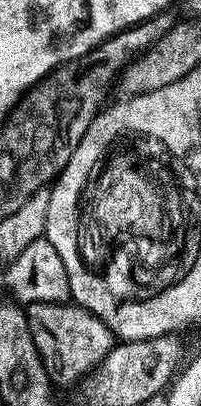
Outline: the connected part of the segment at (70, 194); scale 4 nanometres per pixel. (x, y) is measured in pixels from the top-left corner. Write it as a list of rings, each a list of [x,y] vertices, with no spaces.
[[[100,136],[100,140],[81,140],[70,162],[66,162],[64,169],[51,181],[43,235],[43,239],[54,248],[58,258],[62,260],[62,266],[65,267],[69,297],[87,312],[104,321],[107,328],[112,325],[114,318],[124,316],[124,303],[106,294],[105,288],[101,287],[97,279],[93,279],[92,271],[82,267],[80,260],[76,260],[76,227],[82,223],[80,219],[82,206],[76,201],[76,195],[85,192],[84,187],[90,174],[97,171],[96,163],[99,162],[100,155],[108,152],[109,148],[110,145],[104,141],[104,136]]]

